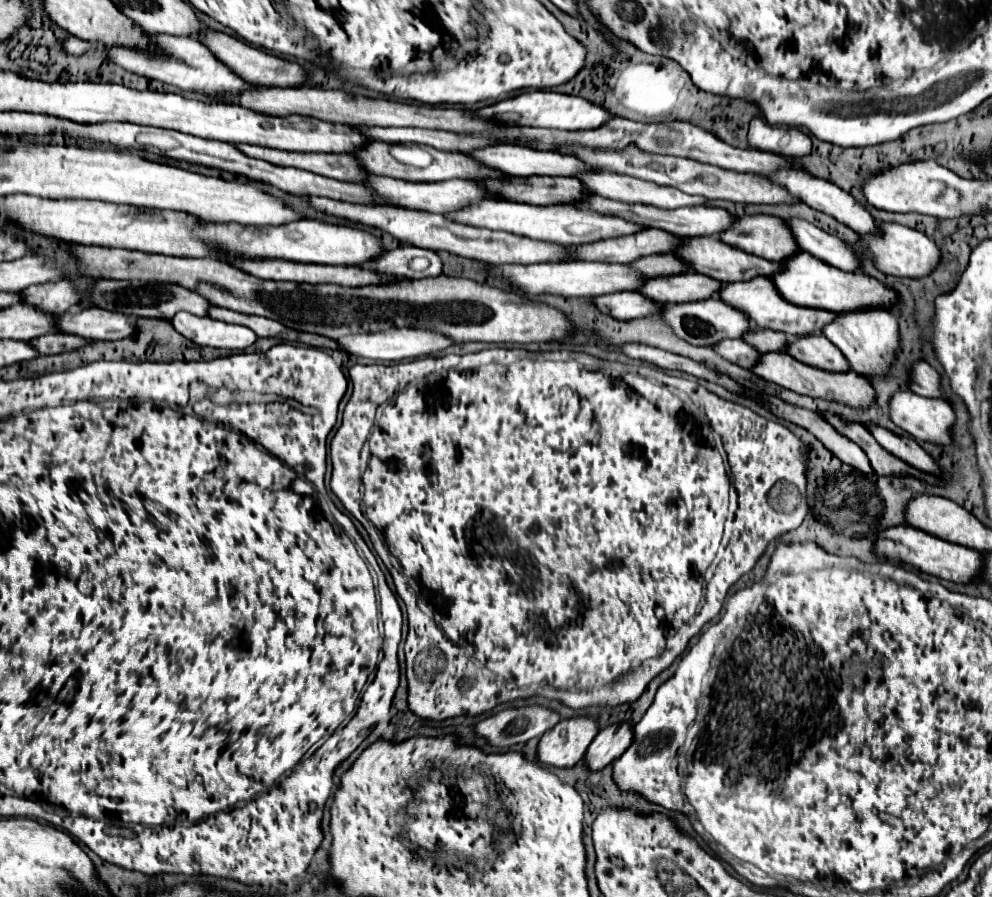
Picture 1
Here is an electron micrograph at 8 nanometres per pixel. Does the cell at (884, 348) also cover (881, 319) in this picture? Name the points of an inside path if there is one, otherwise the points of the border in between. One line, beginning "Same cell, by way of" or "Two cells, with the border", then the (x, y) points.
Same cell, by way of (883, 334)

